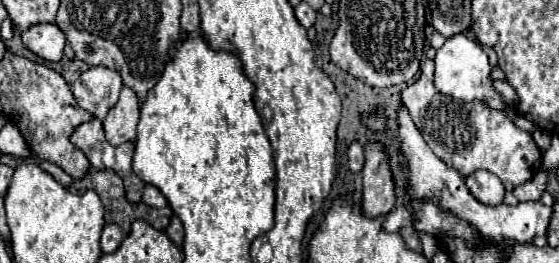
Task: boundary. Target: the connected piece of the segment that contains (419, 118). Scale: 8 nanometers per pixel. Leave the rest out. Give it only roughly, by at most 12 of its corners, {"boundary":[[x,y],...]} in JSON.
{"boundary":[[433,60],[401,102],[427,146],[463,178],[531,180],[531,134],[479,102],[437,92]]}

